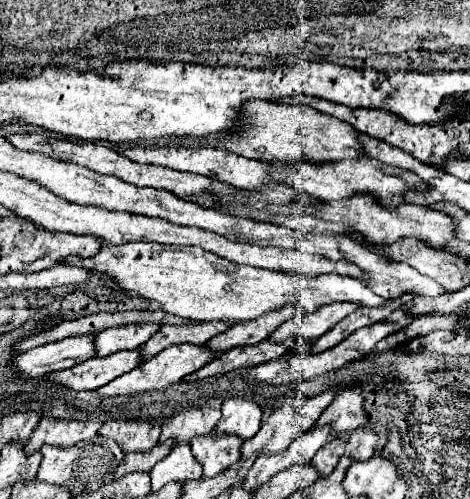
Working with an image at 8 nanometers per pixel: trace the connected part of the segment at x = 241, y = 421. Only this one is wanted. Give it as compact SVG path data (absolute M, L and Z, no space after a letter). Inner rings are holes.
M226 398L214 436L240 436L240 440L254 438L260 430L260 420L262 410L254 402L242 398Z

